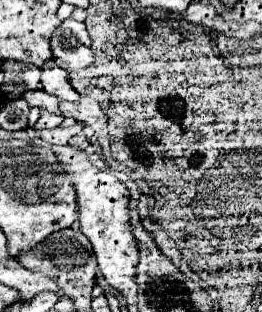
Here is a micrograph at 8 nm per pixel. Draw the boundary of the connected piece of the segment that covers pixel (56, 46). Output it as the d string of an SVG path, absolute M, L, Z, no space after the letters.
M71 17L55 29L51 37L51 49L55 63L59 63L59 67L65 71L79 71L95 61L85 23L79 23Z

